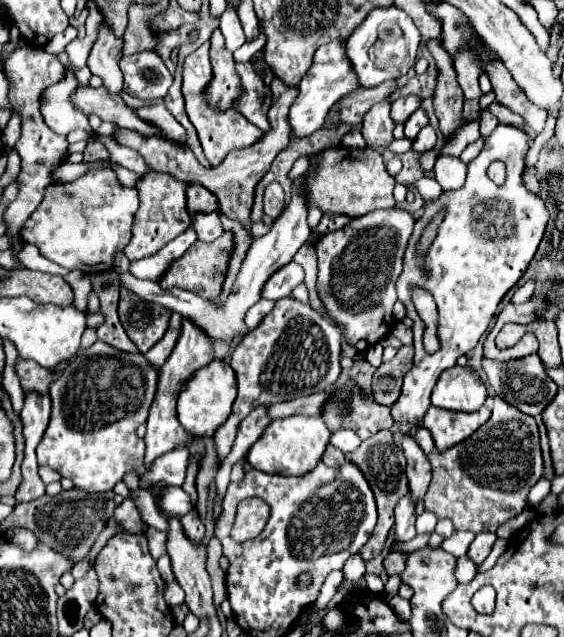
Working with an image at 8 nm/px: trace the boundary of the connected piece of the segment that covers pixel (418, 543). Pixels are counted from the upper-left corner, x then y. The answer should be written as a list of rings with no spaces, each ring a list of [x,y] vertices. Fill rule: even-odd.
[[[416,535],[410,542],[391,547],[389,553],[394,553],[400,550],[411,552],[422,549],[427,546],[429,539],[430,535]]]

